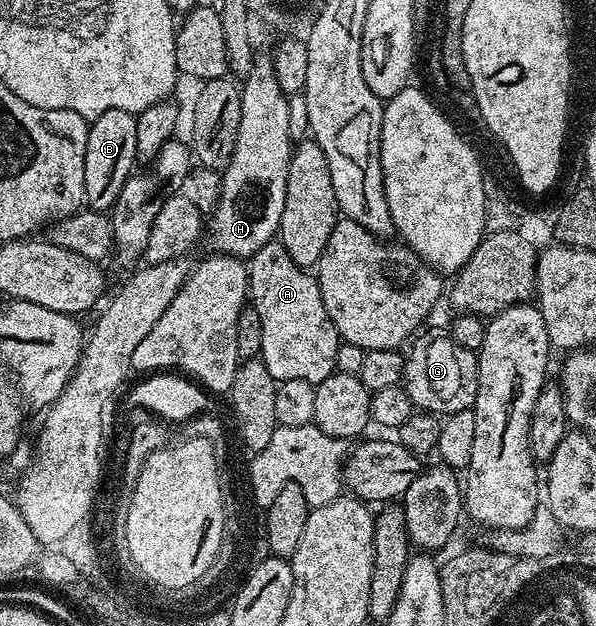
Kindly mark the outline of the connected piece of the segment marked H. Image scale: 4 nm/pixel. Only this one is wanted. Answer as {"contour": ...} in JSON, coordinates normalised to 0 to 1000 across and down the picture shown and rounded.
{"contour":[[[426,88],[421,112],[401,139],[401,214],[384,264],[371,275],[371,308],[347,351],[347,383],[351,377],[359,404],[416,412],[448,393],[471,369],[485,256],[493,232],[485,214],[485,155],[461,126],[456,88]]]}

